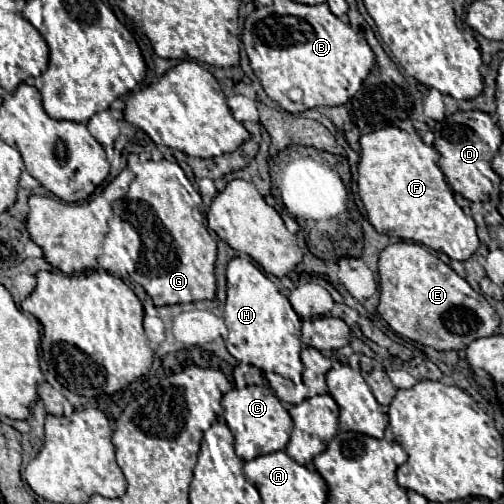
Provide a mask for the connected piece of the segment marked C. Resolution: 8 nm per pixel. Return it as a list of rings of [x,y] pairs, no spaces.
[[[245,386],[241,390],[233,388],[223,396],[221,406],[225,410],[227,426],[235,438],[235,452],[241,460],[253,460],[257,456],[283,450],[287,446],[293,420],[271,388],[267,386]]]

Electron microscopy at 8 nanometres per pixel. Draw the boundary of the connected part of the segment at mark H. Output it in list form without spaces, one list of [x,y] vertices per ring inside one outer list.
[[[233,258],[227,266],[227,302],[223,310],[223,320],[227,326],[227,350],[229,354],[245,364],[253,364],[263,372],[275,372],[283,378],[293,380],[295,384],[302,381],[303,364],[301,354],[301,318],[291,308],[287,296],[249,260],[249,258]]]

